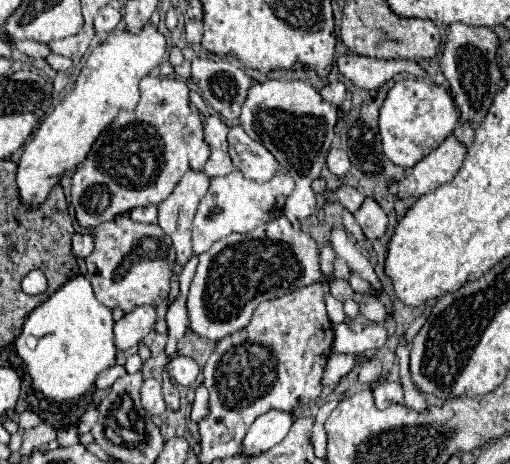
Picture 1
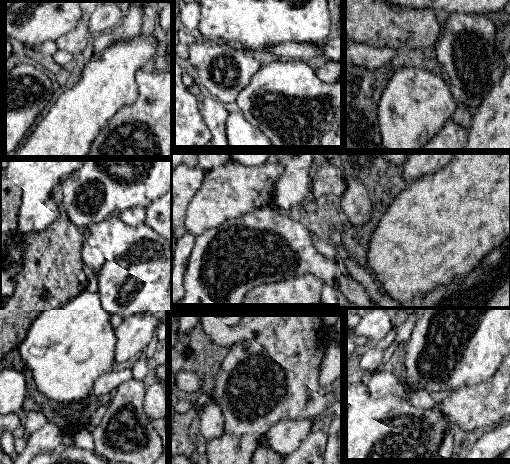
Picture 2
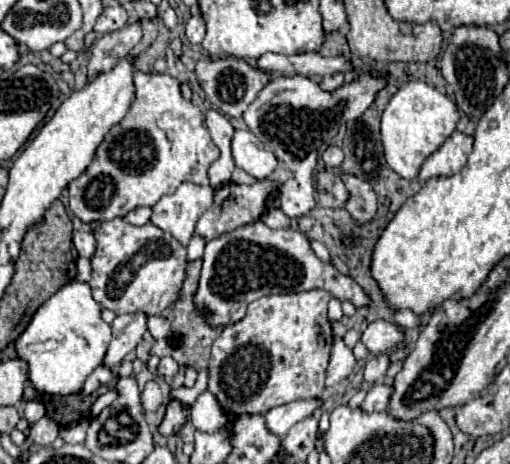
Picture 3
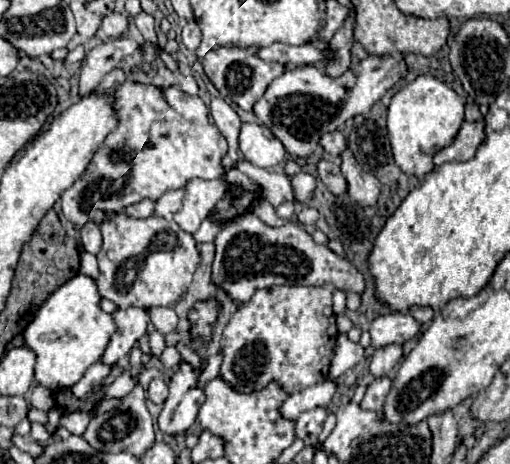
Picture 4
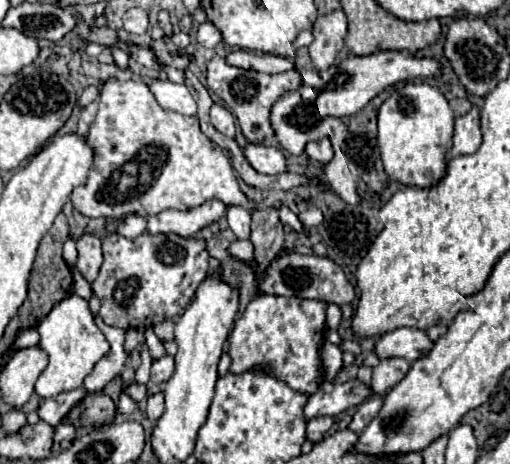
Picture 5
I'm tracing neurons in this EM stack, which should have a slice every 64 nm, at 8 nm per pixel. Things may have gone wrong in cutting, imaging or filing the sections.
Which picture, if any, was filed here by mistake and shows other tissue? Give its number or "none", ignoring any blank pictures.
none

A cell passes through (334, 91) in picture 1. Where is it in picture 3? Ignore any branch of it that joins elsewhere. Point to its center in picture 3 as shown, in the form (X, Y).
(330, 83)

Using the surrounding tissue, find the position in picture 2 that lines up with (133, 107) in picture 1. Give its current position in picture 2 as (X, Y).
(131, 104)

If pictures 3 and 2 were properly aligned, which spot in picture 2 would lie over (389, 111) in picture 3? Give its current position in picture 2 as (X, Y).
(387, 98)

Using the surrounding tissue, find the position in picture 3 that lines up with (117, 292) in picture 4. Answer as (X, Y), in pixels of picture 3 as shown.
(111, 300)

